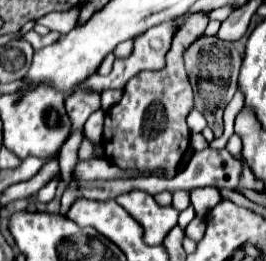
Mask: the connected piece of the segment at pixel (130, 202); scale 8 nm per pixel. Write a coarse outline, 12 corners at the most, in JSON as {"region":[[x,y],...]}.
{"region":[[145,191],[115,201],[143,227],[147,245],[161,245],[179,211],[157,205]]}

